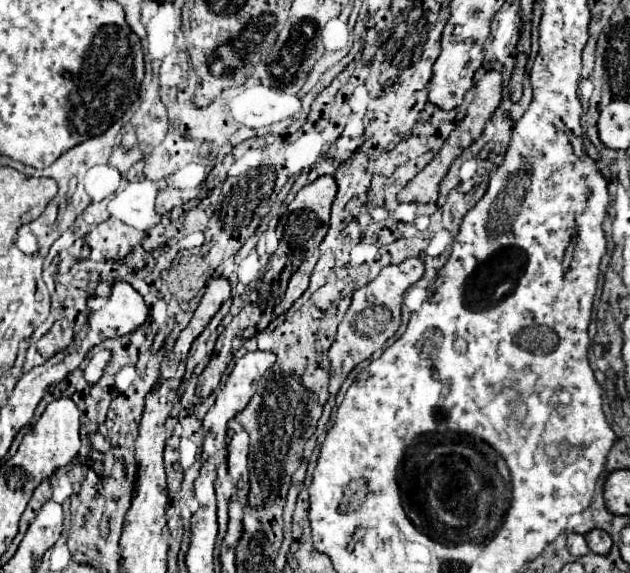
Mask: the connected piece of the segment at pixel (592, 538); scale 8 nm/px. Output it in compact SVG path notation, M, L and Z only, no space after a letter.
M593 529L593 531L589 531L589 533L585 535L585 539L587 539L589 549L591 549L593 553L597 553L597 555L607 555L609 549L611 549L611 545L613 545L609 533L603 531L603 529Z

